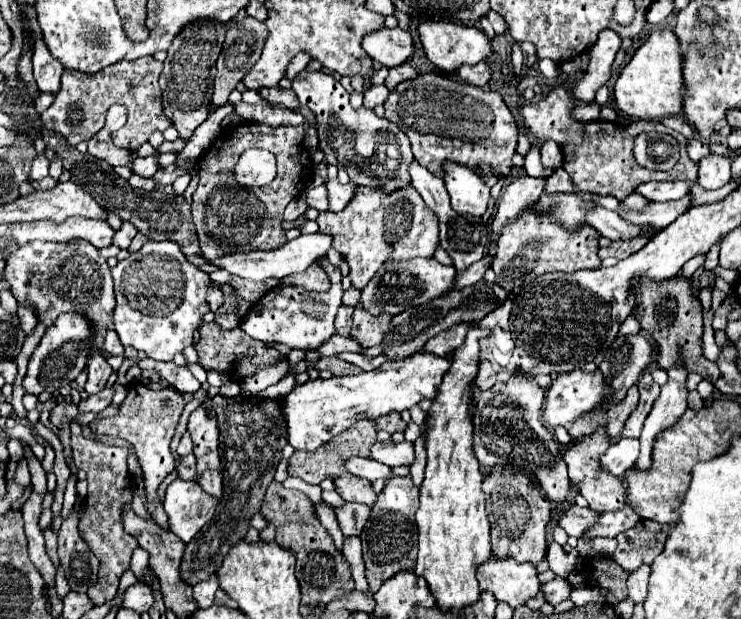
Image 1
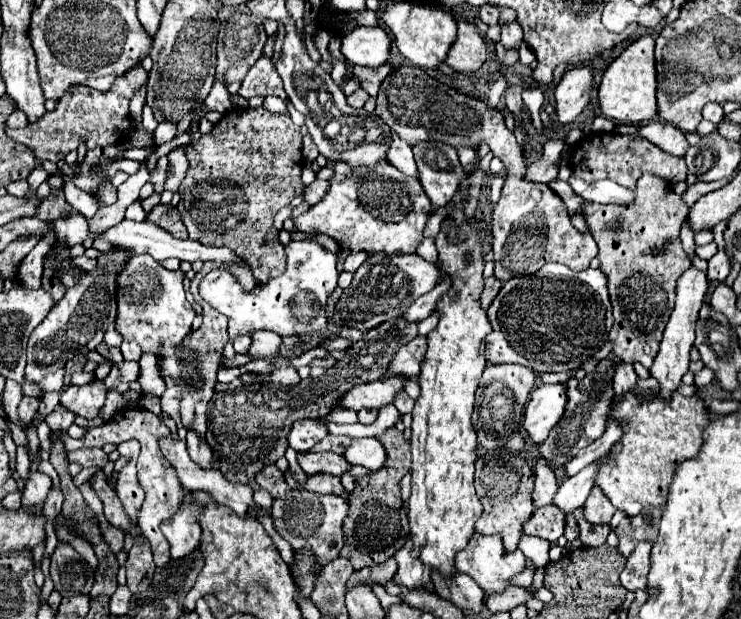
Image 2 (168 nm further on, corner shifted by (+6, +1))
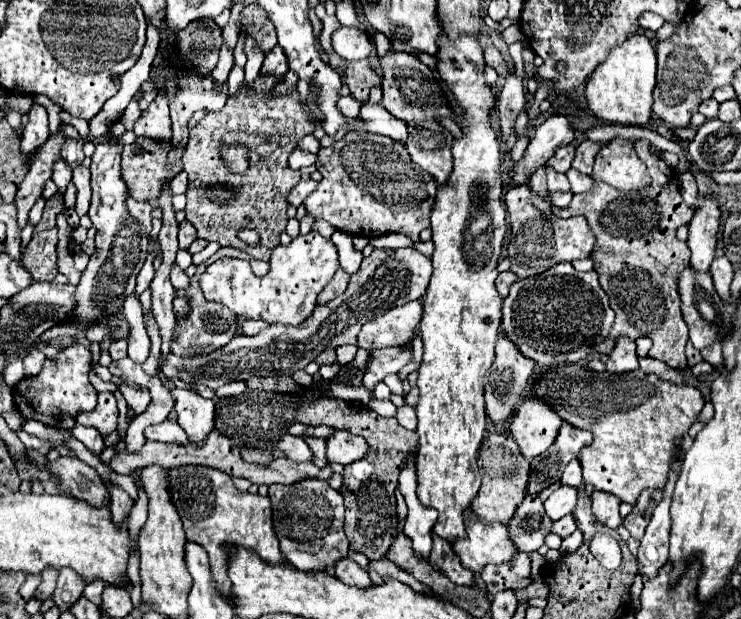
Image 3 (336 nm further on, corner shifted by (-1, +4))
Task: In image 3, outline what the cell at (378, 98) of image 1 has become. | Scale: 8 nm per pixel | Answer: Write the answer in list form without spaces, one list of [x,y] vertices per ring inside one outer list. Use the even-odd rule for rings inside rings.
[[[345,96],[345,98],[339,98],[337,100],[339,104],[339,112],[343,114],[343,116],[357,116],[357,112],[359,112],[359,106],[361,106],[361,102],[355,102],[355,100],[351,100],[351,96]]]

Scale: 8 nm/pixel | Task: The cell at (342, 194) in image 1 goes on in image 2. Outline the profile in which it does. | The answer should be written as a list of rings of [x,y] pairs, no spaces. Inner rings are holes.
[[[316,179],[312,185],[308,185],[308,187],[304,189],[304,199],[306,199],[306,203],[310,203],[310,205],[320,203],[320,201],[324,199],[324,195],[328,193],[328,189],[330,189],[330,183],[328,183],[328,181]]]

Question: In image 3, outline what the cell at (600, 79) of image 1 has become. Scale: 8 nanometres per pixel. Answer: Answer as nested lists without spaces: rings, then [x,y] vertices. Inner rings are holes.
[[[551,116],[547,118],[537,130],[535,136],[529,140],[529,146],[521,160],[513,166],[513,186],[523,186],[531,180],[533,172],[539,166],[545,166],[547,160],[555,154],[557,148],[567,146],[575,136],[571,122],[565,116]]]

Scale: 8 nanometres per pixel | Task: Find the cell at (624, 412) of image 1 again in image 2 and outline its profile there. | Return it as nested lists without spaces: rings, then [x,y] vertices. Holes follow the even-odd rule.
[[[620,363],[620,365],[616,367],[614,383],[612,383],[612,385],[614,385],[614,391],[616,391],[618,397],[620,397],[620,395],[626,395],[628,391],[632,391],[634,385],[636,385],[636,381],[638,381],[638,375],[636,375],[636,371],[634,371],[632,365]]]

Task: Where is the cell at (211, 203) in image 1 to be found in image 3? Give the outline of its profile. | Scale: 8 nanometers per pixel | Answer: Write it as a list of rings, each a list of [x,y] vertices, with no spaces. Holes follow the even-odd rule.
[[[259,74],[255,78],[251,90],[241,86],[237,96],[231,96],[223,110],[213,112],[213,114],[209,112],[197,126],[193,126],[189,130],[189,142],[183,152],[183,170],[189,174],[189,188],[185,192],[185,196],[187,196],[185,216],[195,226],[197,236],[205,238],[209,242],[219,242],[221,246],[237,248],[237,250],[241,250],[257,260],[265,260],[265,262],[269,260],[269,252],[279,244],[279,234],[285,230],[287,220],[289,220],[287,218],[287,194],[301,178],[301,172],[289,168],[287,158],[297,148],[297,140],[309,132],[313,132],[313,128],[315,128],[313,122],[309,122],[309,118],[303,112],[301,96],[297,90],[293,90],[289,94],[273,96],[273,88],[281,80],[283,78],[273,76],[273,74]],[[223,144],[245,144],[249,148],[249,172],[245,176],[235,176],[223,166],[221,156],[217,156],[217,152],[221,150]],[[241,228],[257,230],[261,236],[261,244],[251,248],[251,246],[245,246],[241,240],[237,240],[235,234]]]

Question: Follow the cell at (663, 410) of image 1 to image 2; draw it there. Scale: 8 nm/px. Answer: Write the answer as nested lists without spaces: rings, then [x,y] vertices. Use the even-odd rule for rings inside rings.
[[[690,267],[682,279],[678,281],[678,291],[676,291],[676,307],[670,315],[670,321],[666,325],[664,331],[664,339],[660,343],[660,351],[654,359],[654,365],[650,367],[652,377],[660,383],[660,395],[662,399],[670,401],[672,393],[678,389],[678,385],[682,383],[682,375],[688,371],[688,363],[690,363],[690,347],[694,343],[694,327],[698,321],[698,311],[704,305],[704,297],[706,297],[706,289],[708,289],[708,279],[704,271],[698,271],[696,267]]]

